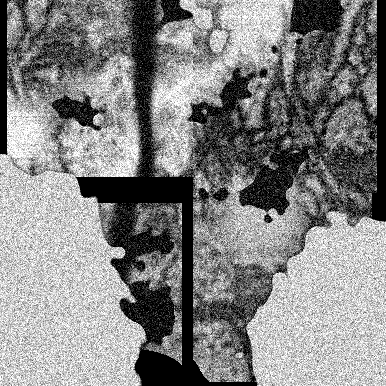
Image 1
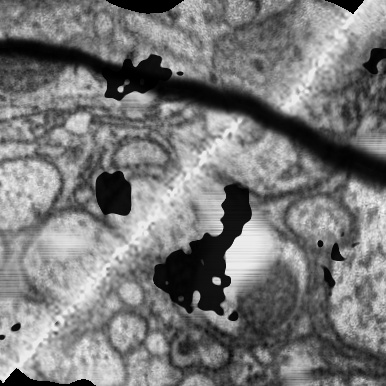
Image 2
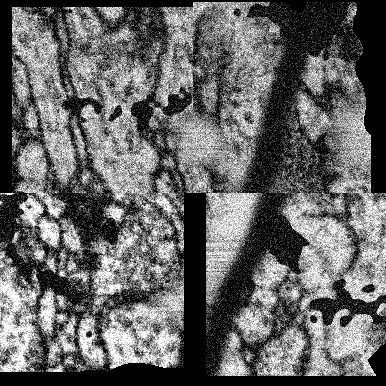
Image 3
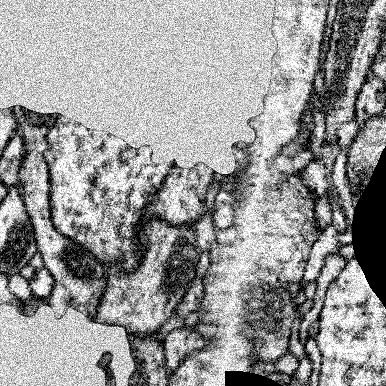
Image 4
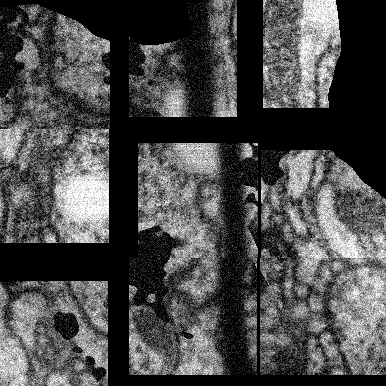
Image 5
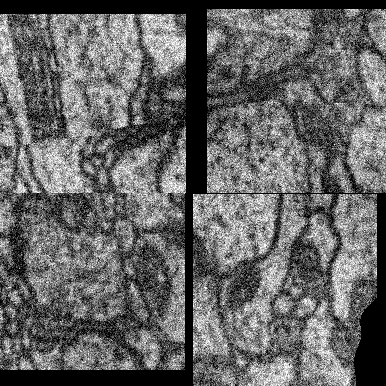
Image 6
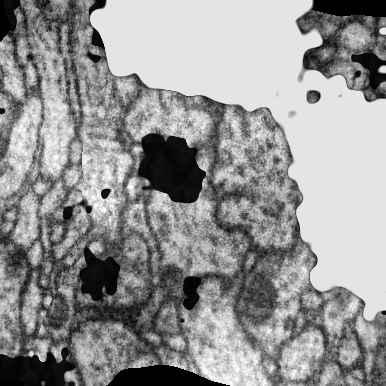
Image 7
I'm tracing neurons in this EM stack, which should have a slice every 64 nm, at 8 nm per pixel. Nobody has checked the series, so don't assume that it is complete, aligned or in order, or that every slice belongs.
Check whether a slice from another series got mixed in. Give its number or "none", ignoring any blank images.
2

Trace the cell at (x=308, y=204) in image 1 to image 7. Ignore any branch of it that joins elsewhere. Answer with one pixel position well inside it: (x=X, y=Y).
(x=25, y=233)

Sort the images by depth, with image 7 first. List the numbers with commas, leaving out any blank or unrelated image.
7, 3, 5, 6, 4, 1

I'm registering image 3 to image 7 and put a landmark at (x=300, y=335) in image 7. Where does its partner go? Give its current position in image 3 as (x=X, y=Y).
(x=280, y=326)

